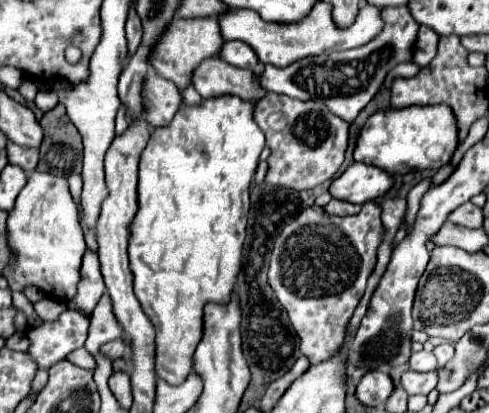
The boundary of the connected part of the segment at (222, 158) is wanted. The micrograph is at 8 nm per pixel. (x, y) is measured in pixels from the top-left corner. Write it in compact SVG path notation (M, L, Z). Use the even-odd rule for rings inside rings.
M226 95L226 97L218 97L218 99L206 99L200 107L190 107L190 113L186 113L186 109L188 107L184 105L170 125L154 129L146 149L142 151L140 181L138 181L138 213L134 215L132 223L130 223L130 243L128 243L130 269L134 273L134 291L142 303L144 313L148 315L148 319L152 321L152 325L156 329L156 375L170 385L180 385L192 371L192 355L194 355L194 349L200 343L202 333L204 333L204 305L212 303L212 301L224 305L230 301L230 297L234 293L236 277L240 271L242 245L246 239L248 211L250 211L250 181L254 177L258 157L264 149L264 133L260 131L260 127L254 121L254 115L252 115L254 103Z

